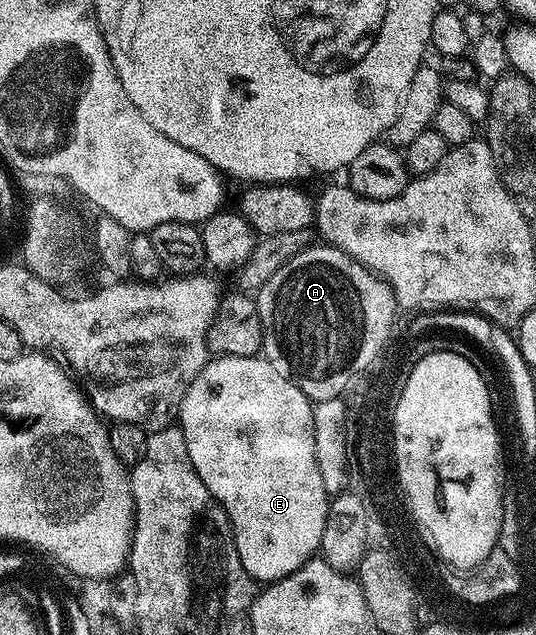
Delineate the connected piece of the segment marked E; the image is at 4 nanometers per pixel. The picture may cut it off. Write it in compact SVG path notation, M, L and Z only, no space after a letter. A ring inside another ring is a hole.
M259 355L208 360L181 399L177 424L185 435L189 459L201 475L201 483L225 507L235 528L242 563L259 583L279 581L297 571L320 552L323 544L329 494L321 483L321 471L317 471L312 404L287 374Z

